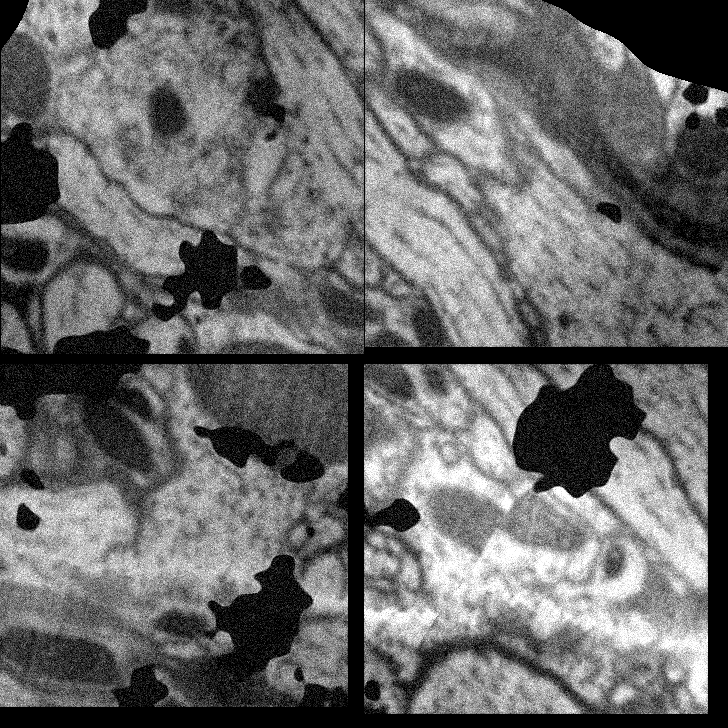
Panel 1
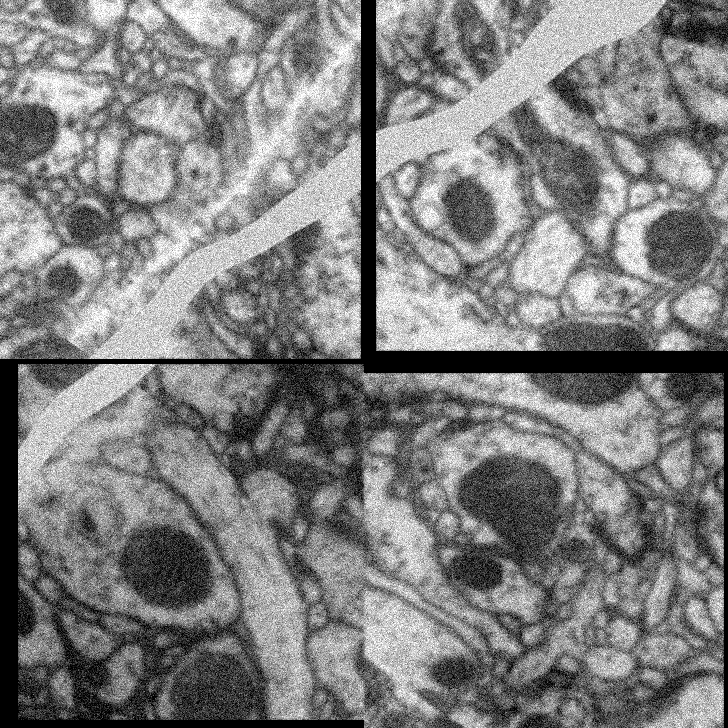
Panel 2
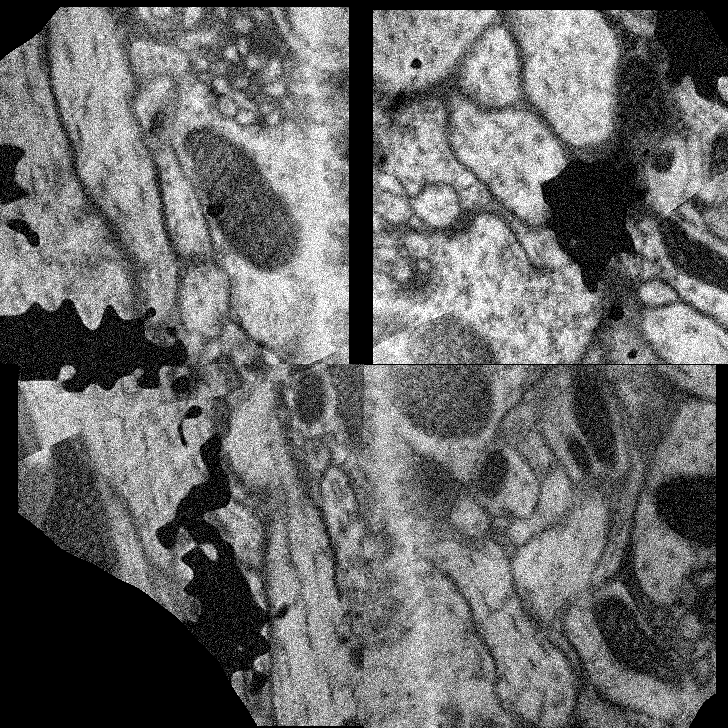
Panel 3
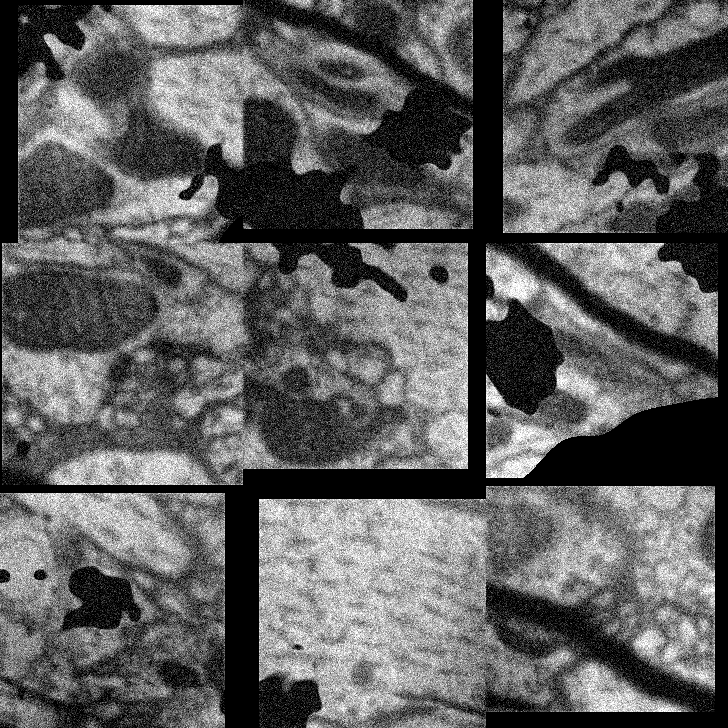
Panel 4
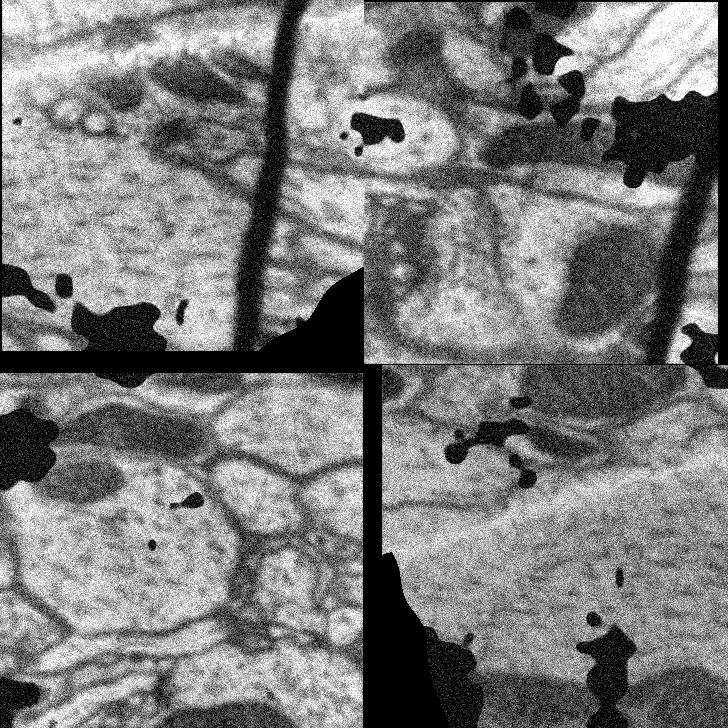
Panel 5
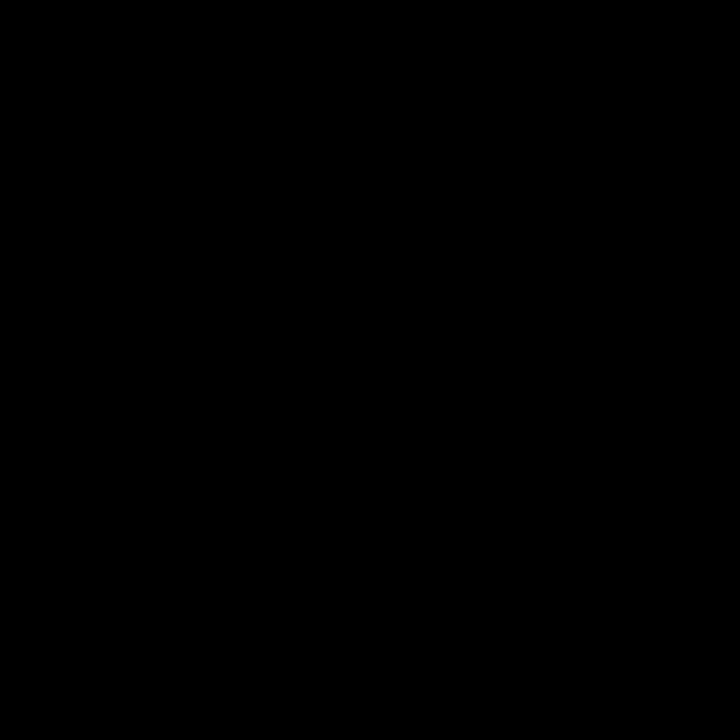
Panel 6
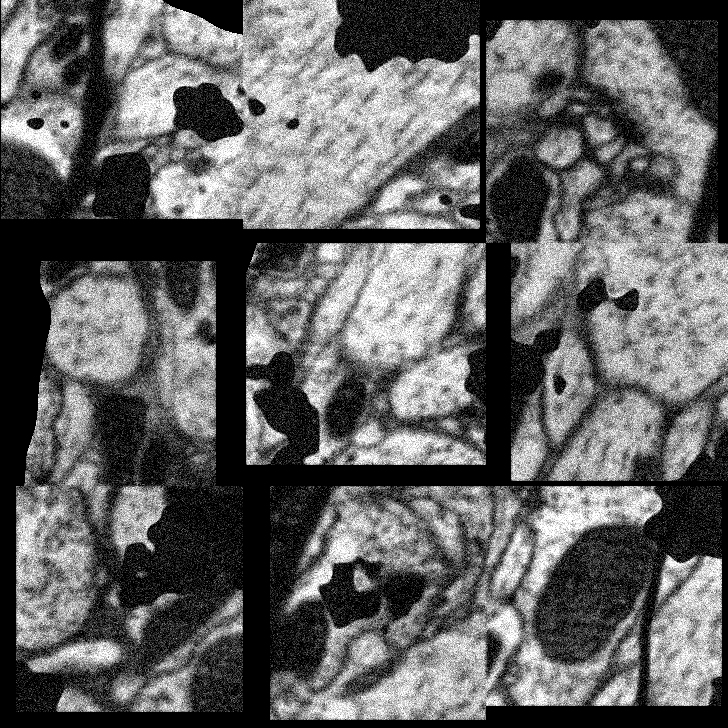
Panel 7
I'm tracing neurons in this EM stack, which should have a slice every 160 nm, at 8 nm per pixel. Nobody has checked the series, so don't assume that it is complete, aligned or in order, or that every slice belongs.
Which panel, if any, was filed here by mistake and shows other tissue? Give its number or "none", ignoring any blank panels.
2

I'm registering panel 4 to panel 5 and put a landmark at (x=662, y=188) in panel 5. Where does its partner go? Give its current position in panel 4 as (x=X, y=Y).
(x=350, y=127)

